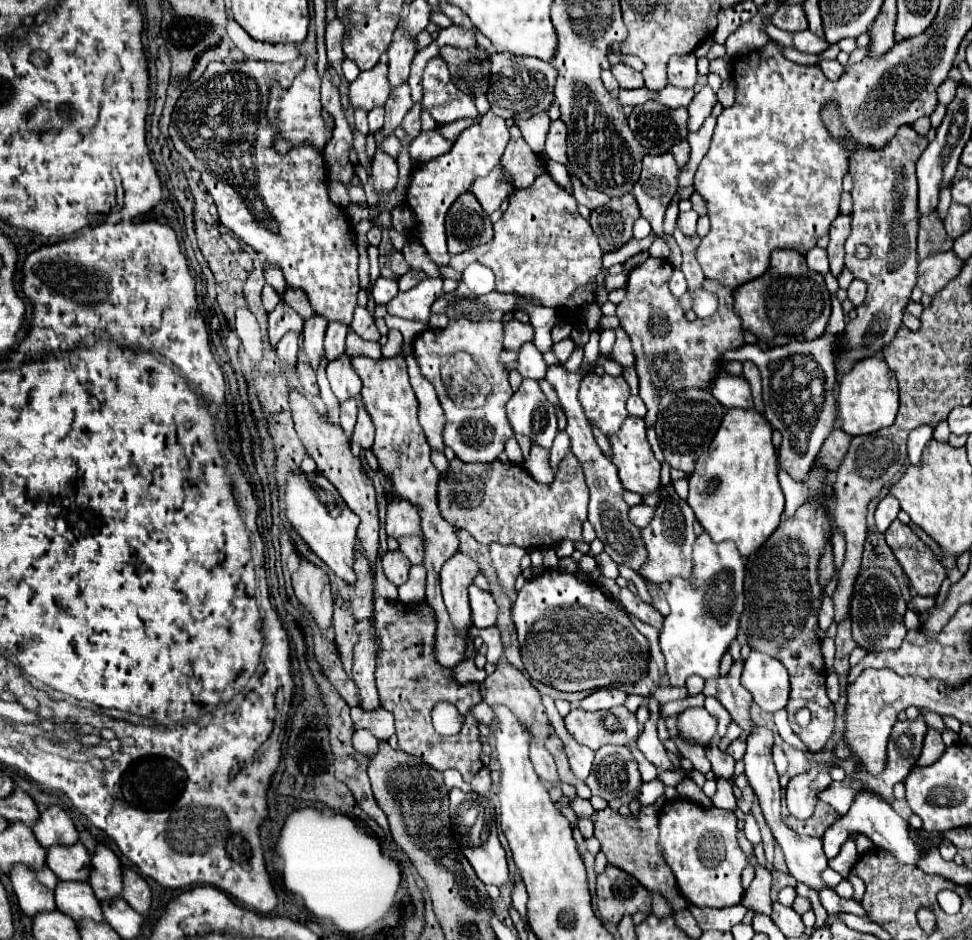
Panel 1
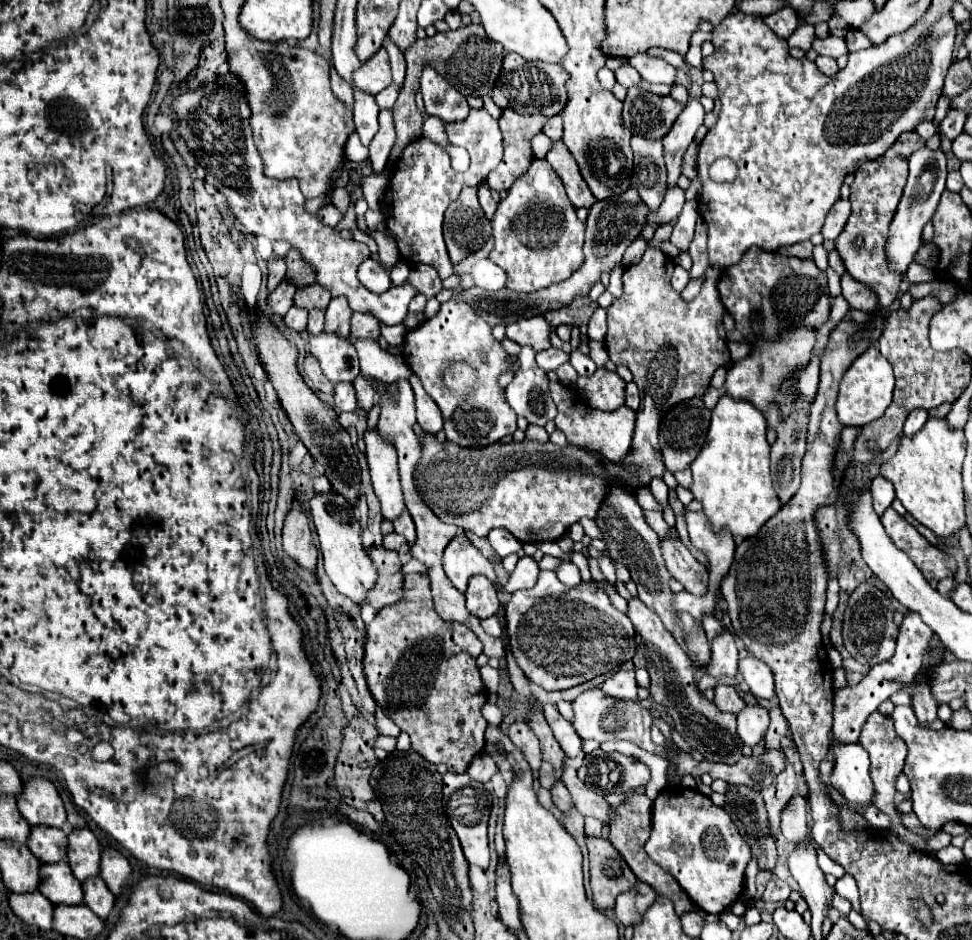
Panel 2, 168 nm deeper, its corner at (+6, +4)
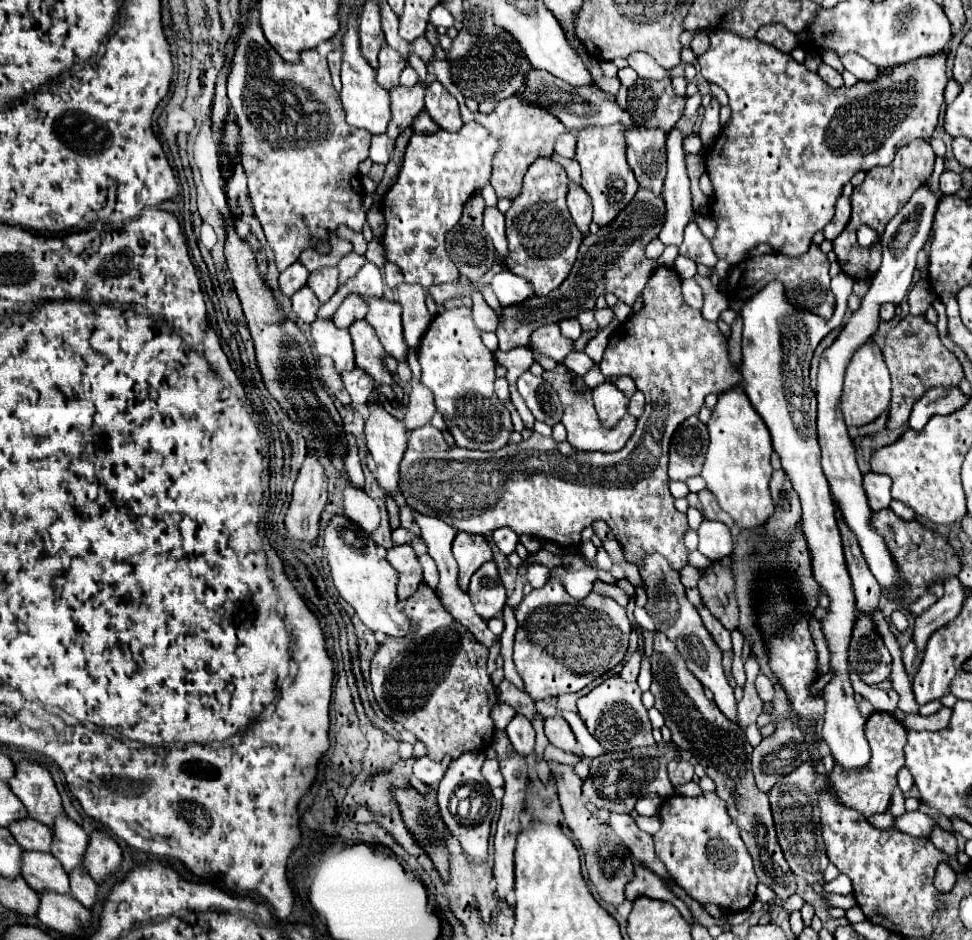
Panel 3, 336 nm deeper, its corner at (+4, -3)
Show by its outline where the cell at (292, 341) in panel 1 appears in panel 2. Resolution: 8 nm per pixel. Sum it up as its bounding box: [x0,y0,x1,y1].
[285,305,307,331]

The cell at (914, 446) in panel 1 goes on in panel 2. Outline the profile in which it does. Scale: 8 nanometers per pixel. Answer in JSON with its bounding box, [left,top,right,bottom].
[903,409,927,437]

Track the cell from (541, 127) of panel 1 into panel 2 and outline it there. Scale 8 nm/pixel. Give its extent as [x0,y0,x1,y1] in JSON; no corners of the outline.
[531,133,551,159]

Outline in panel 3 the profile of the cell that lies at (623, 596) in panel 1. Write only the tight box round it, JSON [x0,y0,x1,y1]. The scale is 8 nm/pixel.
[651,632,795,898]

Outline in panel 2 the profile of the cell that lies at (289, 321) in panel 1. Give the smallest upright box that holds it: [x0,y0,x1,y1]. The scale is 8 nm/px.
[269,279,297,317]

